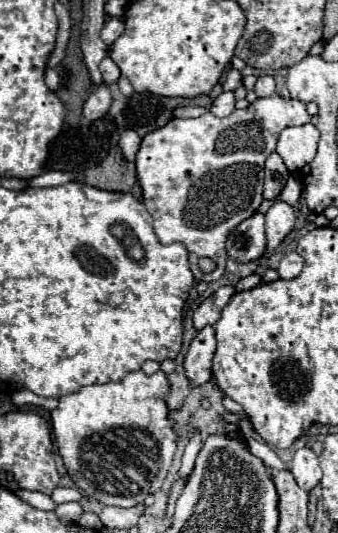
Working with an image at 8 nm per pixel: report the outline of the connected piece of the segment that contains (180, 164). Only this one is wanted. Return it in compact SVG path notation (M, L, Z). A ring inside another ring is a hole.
M271 95L253 101L247 109L235 109L231 115L219 119L215 115L201 115L199 119L171 119L165 127L151 131L143 137L141 149L137 153L137 179L143 189L143 203L153 217L155 235L161 243L183 243L189 251L191 271L197 281L217 281L225 271L225 241L233 227L249 219L263 201L263 165L265 159L275 151L279 133L291 125L305 125L311 121L307 105L297 99L285 99L281 95ZM209 257L217 263L213 273L203 273L199 269L199 259Z

